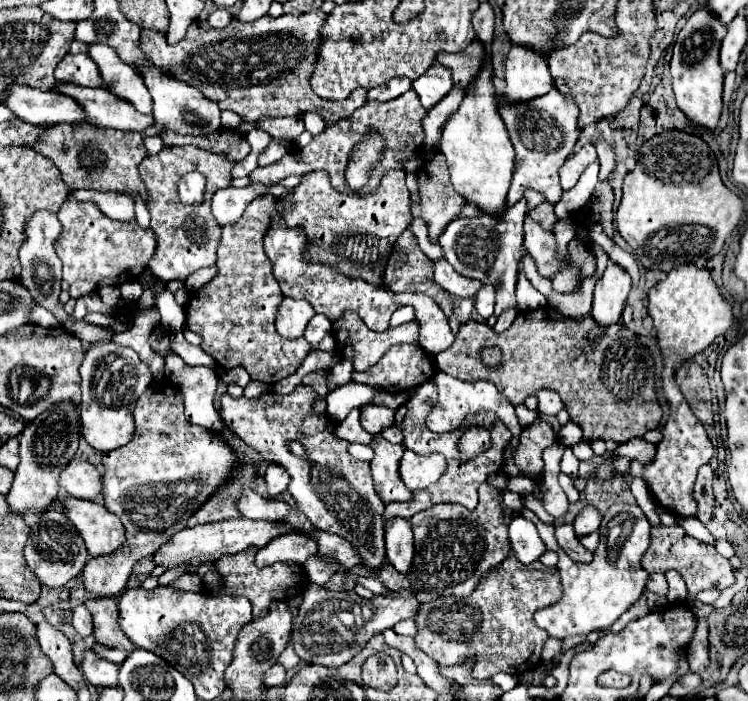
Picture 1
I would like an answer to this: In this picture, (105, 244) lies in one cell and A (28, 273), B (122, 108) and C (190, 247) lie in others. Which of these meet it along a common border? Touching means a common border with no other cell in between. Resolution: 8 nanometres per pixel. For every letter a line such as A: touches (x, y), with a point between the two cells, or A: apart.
A: touches (56, 253)
B: apart
C: touches (155, 246)

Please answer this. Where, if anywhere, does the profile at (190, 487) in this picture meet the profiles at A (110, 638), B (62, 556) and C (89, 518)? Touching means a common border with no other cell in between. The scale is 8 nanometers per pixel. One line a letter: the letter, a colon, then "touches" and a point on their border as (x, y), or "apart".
A: touches (102, 597)
B: touches (84, 565)
C: touches (122, 526)

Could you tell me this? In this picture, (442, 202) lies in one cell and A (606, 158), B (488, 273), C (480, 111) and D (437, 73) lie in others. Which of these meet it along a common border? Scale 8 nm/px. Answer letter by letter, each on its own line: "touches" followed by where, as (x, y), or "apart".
A: apart
B: touches (446, 226)
C: touches (449, 176)
D: apart

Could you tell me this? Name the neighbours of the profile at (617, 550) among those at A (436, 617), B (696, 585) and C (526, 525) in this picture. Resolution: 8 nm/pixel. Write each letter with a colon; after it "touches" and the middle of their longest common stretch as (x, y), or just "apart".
A: touches (549, 604)
B: touches (644, 553)
C: touches (536, 528)

